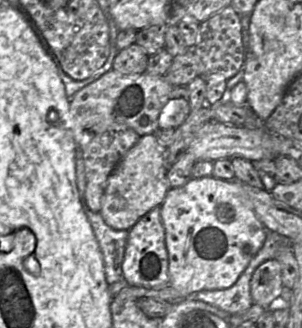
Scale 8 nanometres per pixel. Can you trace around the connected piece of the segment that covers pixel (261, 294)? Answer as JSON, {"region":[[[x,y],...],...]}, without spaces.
{"region":[[[276,259],[260,264],[250,280],[250,294],[253,302],[265,309],[278,299],[283,291],[282,269]]]}

